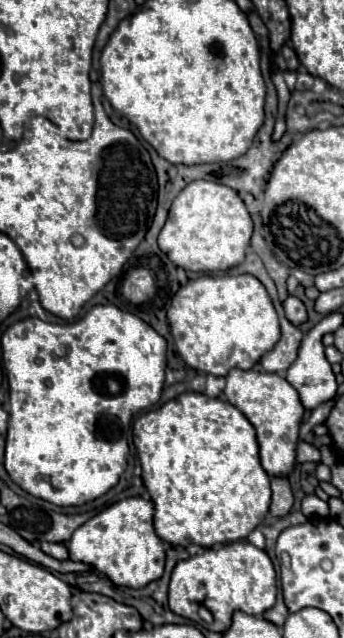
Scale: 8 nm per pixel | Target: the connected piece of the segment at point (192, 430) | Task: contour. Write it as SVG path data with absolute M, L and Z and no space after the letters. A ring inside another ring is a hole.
M195 391L181 393L179 397L167 401L163 407L153 409L153 411L135 419L135 423L133 423L133 443L135 443L135 449L137 449L141 467L143 467L143 483L145 483L145 487L151 495L151 501L155 505L155 531L163 541L167 541L171 545L181 545L181 547L187 547L191 543L201 545L201 547L213 547L215 543L239 541L239 539L245 539L261 523L261 519L267 515L269 503L271 503L271 487L269 487L269 477L259 463L259 445L257 445L257 439L255 439L255 427L229 401L211 399L205 393L195 393Z

